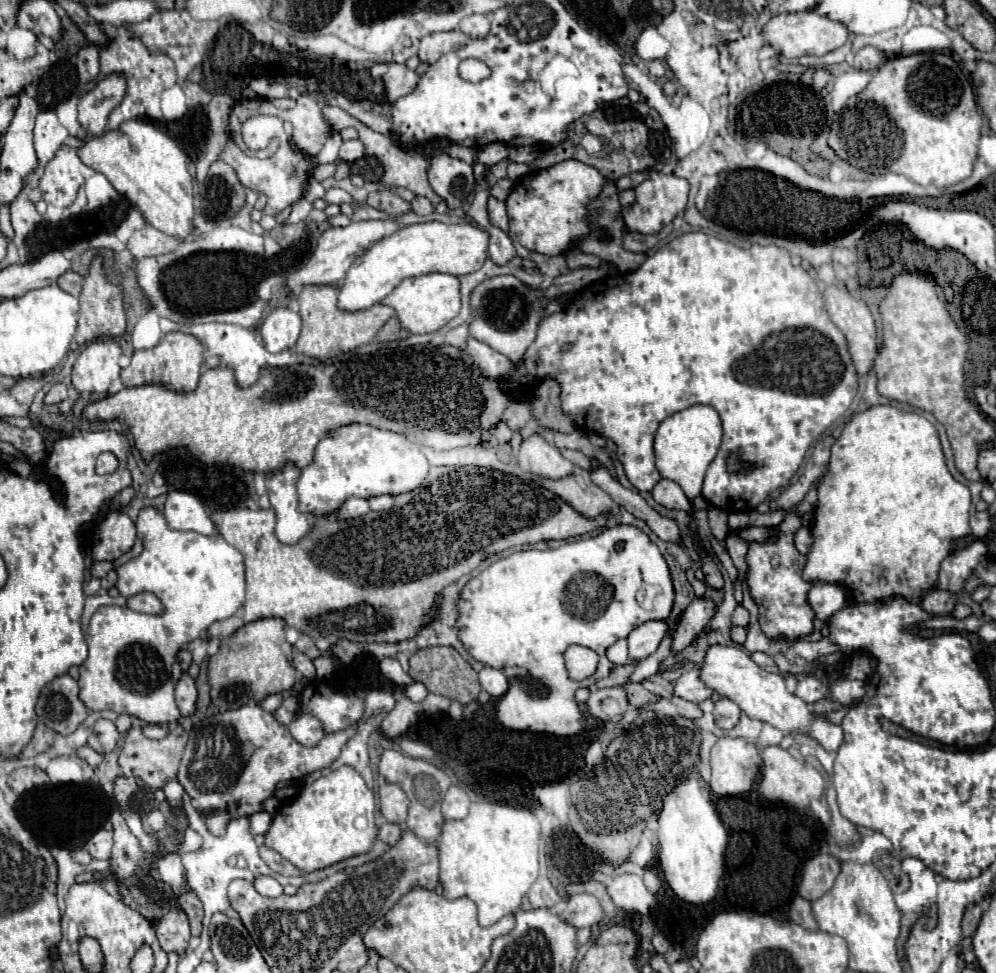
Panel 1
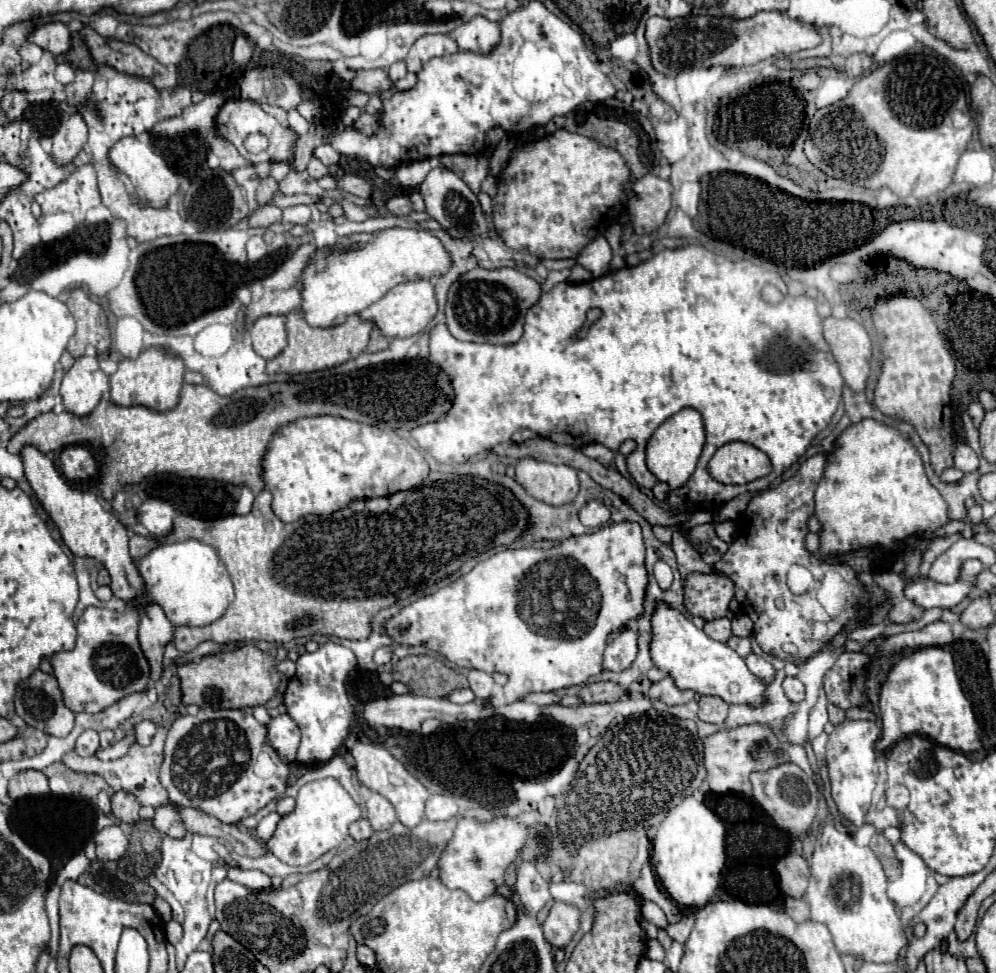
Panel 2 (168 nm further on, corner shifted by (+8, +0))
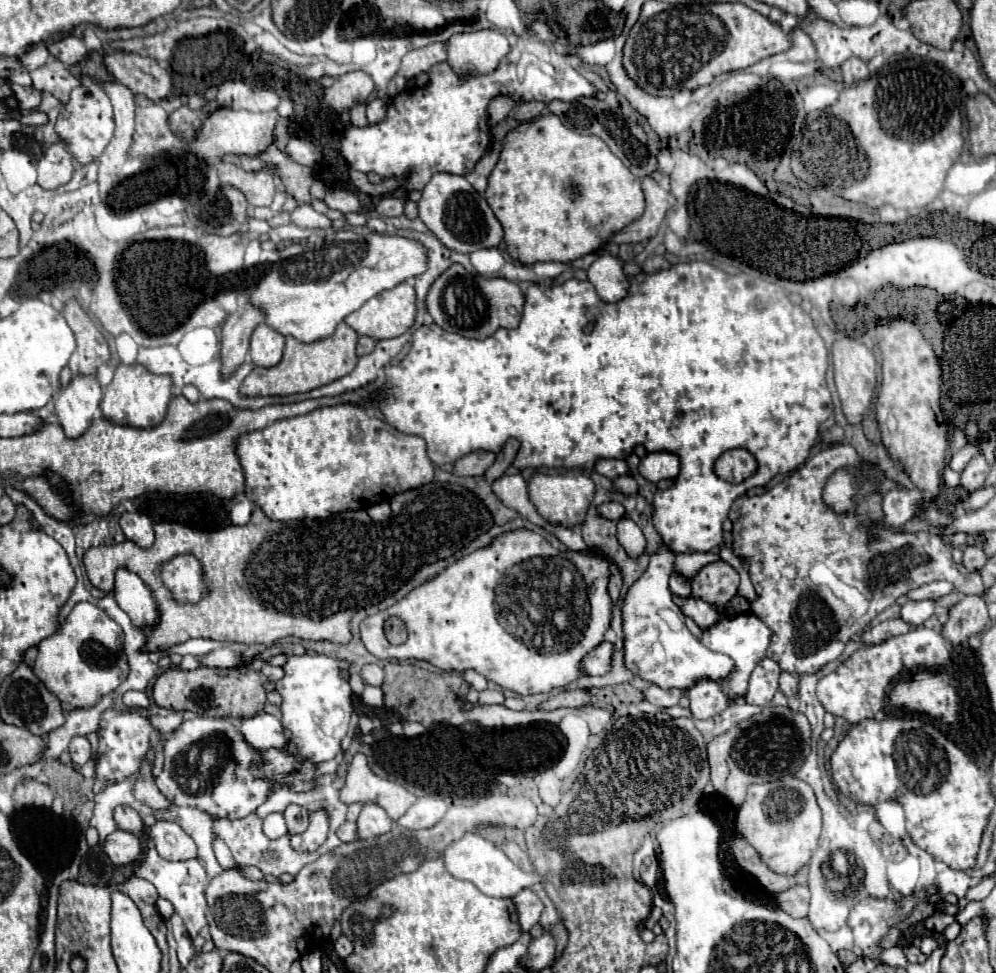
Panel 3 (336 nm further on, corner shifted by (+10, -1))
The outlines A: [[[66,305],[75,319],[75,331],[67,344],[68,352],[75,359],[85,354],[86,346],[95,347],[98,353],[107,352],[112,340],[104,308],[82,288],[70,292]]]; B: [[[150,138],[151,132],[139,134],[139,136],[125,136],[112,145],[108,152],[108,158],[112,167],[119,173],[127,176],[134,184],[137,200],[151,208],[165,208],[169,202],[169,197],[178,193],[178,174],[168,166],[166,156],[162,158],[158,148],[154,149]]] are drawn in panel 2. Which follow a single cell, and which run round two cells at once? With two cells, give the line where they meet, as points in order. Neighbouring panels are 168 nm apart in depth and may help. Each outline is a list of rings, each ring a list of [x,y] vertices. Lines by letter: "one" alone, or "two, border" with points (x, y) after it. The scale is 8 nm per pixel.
A: one
B: one

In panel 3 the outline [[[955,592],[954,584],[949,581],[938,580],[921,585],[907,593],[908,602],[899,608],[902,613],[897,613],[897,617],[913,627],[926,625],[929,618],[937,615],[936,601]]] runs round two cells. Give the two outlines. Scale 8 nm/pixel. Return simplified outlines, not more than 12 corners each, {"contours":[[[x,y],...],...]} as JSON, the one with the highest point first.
{"contours":[[[938,580],[907,593],[910,601],[942,599],[955,593],[954,584]],[[935,600],[910,601],[897,617],[913,627],[936,617]]]}

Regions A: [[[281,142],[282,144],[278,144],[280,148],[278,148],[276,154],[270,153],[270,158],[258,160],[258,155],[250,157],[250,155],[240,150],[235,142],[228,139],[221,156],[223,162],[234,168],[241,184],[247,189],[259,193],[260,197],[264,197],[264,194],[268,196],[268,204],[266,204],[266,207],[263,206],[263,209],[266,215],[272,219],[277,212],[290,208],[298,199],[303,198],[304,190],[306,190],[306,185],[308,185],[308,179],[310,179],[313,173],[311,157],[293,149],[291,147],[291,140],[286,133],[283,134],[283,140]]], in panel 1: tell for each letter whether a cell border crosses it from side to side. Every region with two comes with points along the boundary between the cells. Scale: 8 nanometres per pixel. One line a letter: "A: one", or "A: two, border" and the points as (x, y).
A: one

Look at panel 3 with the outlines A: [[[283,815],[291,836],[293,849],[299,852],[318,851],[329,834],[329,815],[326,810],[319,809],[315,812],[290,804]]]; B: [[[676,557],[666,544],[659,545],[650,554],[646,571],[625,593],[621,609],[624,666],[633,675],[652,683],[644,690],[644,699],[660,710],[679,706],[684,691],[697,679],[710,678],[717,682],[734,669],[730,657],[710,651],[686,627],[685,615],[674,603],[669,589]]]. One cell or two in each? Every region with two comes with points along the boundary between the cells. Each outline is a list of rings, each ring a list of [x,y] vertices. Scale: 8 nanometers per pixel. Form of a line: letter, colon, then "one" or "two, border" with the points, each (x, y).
A: two, border (309, 812), (307, 827), (291, 836)
B: two, border (652, 684), (657, 684), (662, 688), (676, 687), (683, 691)

